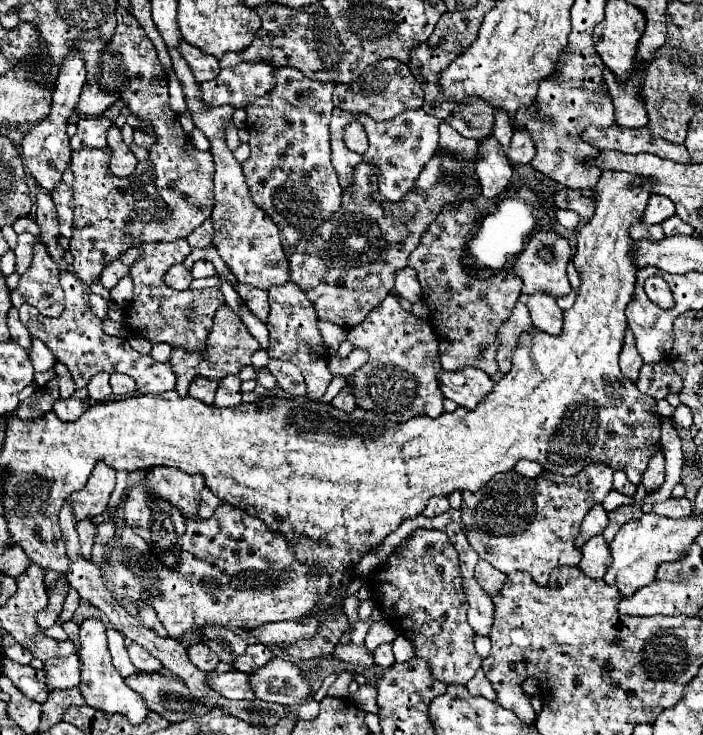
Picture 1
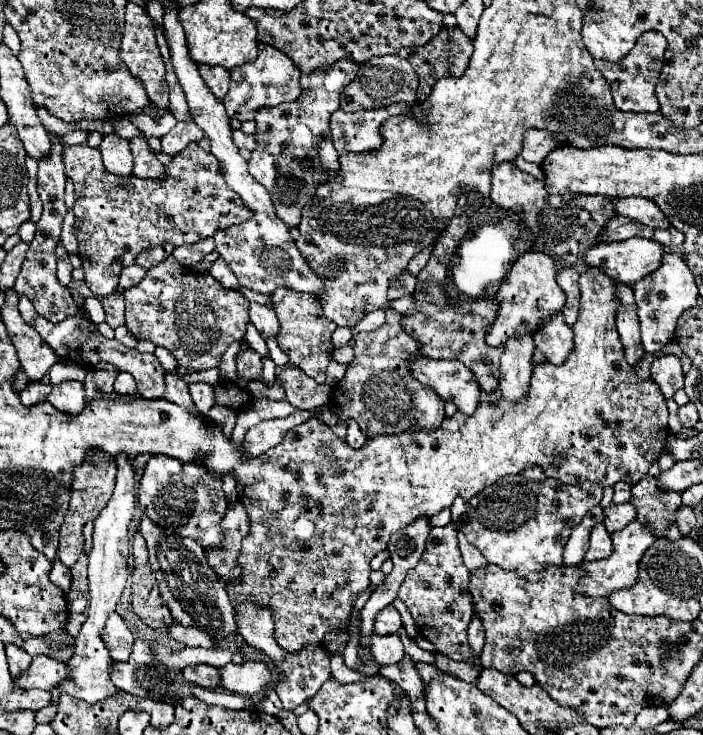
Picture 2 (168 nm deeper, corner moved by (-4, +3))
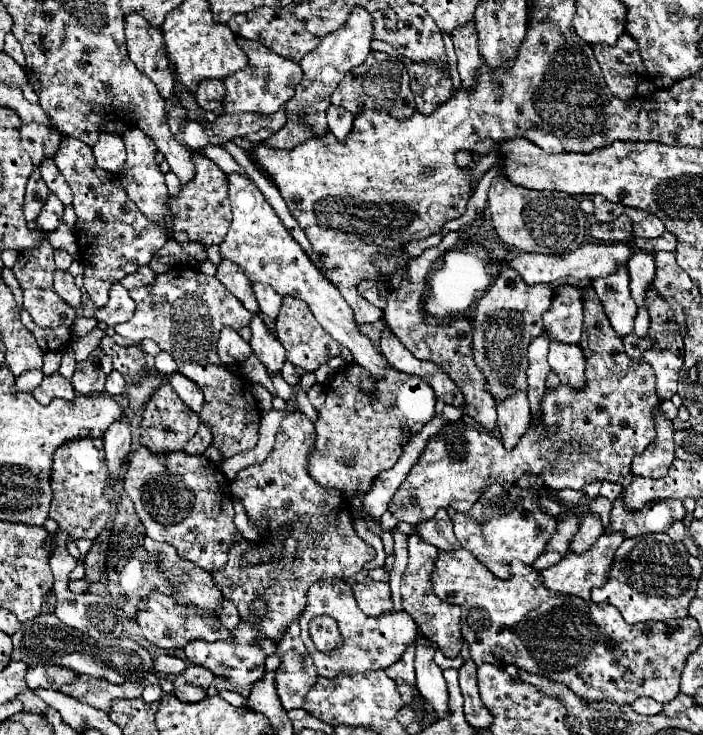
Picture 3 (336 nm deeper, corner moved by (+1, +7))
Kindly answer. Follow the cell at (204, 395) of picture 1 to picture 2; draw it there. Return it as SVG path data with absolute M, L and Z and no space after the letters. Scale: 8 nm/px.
M207 382L189 384L189 392L197 406L197 412L207 414L213 408L213 404L215 404L215 386L213 384L207 384Z

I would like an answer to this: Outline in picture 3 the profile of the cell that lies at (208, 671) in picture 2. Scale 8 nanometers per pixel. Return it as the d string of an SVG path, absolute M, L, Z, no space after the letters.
M164 654L164 656L158 656L154 660L154 670L160 672L160 674L164 674L164 676L174 676L174 674L182 672L182 668L186 668L184 660L174 658L174 656L166 656Z

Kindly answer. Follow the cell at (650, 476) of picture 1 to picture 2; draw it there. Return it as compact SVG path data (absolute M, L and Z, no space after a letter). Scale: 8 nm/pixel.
M653 462L643 480L633 486L631 504L639 508L639 520L647 520L647 524L651 524L655 532L659 532L659 538L662 538L666 536L667 524L675 520L671 512L675 512L675 506L681 504L681 494L661 492L657 486L659 474L659 464Z

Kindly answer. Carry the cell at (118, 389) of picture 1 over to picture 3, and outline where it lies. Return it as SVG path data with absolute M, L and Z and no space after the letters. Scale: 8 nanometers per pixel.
M112 370L110 376L108 376L108 380L106 380L106 392L108 392L110 396L120 396L120 394L124 394L124 392L126 392L126 378L124 378L120 372Z

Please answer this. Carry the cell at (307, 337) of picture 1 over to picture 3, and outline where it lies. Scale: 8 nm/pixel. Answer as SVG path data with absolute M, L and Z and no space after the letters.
M284 296L280 314L276 318L276 332L278 332L278 340L286 350L286 358L304 372L314 372L330 358L342 354L340 344L318 324L318 320L314 320L314 314L310 312L310 308L306 308L306 304L302 304L302 300L294 296Z

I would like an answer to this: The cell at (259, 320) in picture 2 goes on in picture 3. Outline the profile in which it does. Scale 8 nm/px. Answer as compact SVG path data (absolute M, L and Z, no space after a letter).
M254 316L250 328L252 328L250 346L258 356L258 360L266 366L268 376L282 374L282 366L286 362L286 352L282 344L274 336L270 336L270 332L266 332L266 324L262 322L260 316Z

